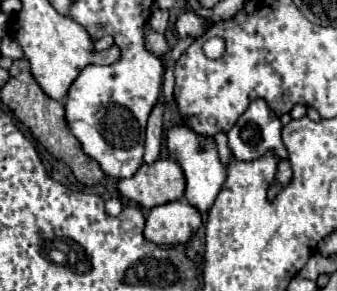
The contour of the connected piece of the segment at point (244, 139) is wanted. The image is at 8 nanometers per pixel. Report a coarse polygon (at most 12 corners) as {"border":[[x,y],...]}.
{"border":[[262,99],[250,103],[228,131],[240,161],[278,157],[268,199],[292,181],[282,123]]}

